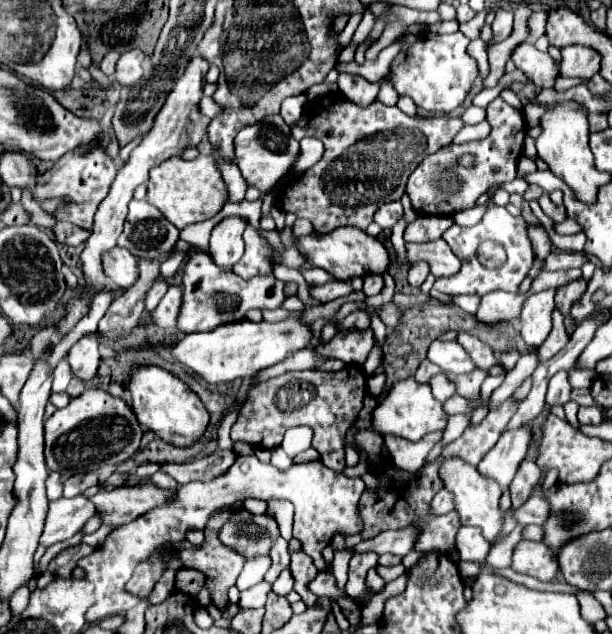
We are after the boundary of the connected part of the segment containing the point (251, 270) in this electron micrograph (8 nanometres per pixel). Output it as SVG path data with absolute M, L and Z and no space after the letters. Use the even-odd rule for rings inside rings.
M248 226L244 230L244 256L240 258L240 262L236 262L232 266L232 270L248 280L254 276L266 276L272 270L272 246L268 244L268 240L264 236L260 236L260 232L252 226Z

